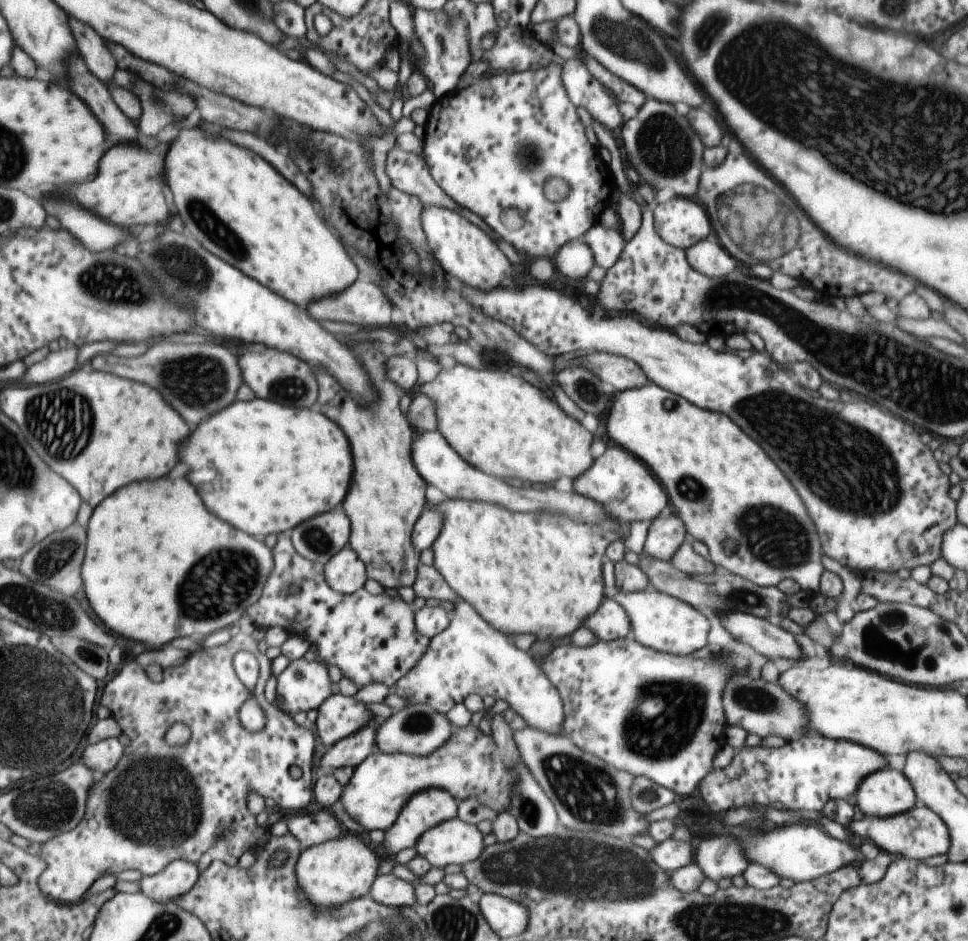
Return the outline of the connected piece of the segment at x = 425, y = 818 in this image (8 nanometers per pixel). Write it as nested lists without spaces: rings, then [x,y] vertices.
[[[428,788],[428,790],[422,790],[422,792],[414,794],[410,798],[410,802],[402,808],[402,812],[394,826],[388,828],[388,832],[385,832],[383,848],[386,848],[386,851],[390,852],[391,858],[393,858],[404,848],[416,846],[426,830],[456,818],[458,810],[460,810],[460,803],[450,792],[444,792],[444,790],[438,790],[437,788]]]

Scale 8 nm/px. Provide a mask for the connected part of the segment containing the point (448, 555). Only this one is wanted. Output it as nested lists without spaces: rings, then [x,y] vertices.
[[[444,500],[430,506],[444,518],[442,532],[434,541],[433,565],[454,592],[466,600],[498,632],[536,634],[544,642],[556,642],[570,636],[588,616],[601,607],[602,556],[614,542],[623,542],[630,524],[622,524],[619,532],[610,532],[592,524],[574,522],[568,516],[548,512],[510,512],[498,504],[471,500]]]

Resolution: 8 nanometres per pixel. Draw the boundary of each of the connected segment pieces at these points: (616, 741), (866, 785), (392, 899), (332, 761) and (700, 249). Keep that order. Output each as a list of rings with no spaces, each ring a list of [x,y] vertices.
[[[628,636],[584,648],[572,644],[558,646],[547,656],[542,668],[562,698],[565,735],[578,748],[632,776],[653,780],[676,795],[690,796],[712,770],[712,760],[728,738],[724,736],[726,714],[722,704],[726,684],[736,672],[748,675],[754,666],[750,659],[733,650],[724,654],[724,658],[672,656],[638,644]]]
[[[886,767],[862,780],[861,787],[854,794],[854,805],[866,816],[890,818],[913,810],[916,796],[912,787],[905,773]]]
[[[392,873],[378,876],[370,887],[369,895],[380,904],[390,907],[413,907],[416,904],[416,892],[412,883]]]
[[[375,714],[375,718],[372,718],[364,728],[360,728],[358,734],[353,734],[328,749],[321,762],[321,766],[326,767],[328,772],[335,772],[338,768],[357,767],[368,759],[369,755],[376,749],[376,717],[377,715]]]
[[[715,236],[710,240],[704,238],[696,242],[694,246],[684,249],[684,252],[686,260],[706,276],[718,278],[728,276],[730,272],[734,272],[734,268],[739,266],[739,262],[730,256],[731,254],[722,247]]]

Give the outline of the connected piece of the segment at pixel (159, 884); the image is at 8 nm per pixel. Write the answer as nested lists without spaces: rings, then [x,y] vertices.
[[[174,860],[164,872],[156,874],[156,876],[145,875],[141,880],[142,892],[149,897],[152,897],[159,903],[168,902],[168,900],[174,900],[174,898],[180,898],[185,896],[198,884],[201,879],[200,868],[196,862],[190,862],[190,860]]]

